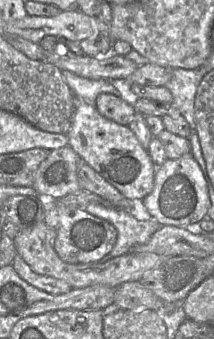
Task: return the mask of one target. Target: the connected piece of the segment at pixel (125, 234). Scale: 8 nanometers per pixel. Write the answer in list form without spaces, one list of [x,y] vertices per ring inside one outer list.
[[[89,204],[85,210],[91,215],[108,221],[117,230],[114,247],[99,262],[123,255],[134,246],[146,243],[161,226],[156,220],[139,221],[121,208]]]

